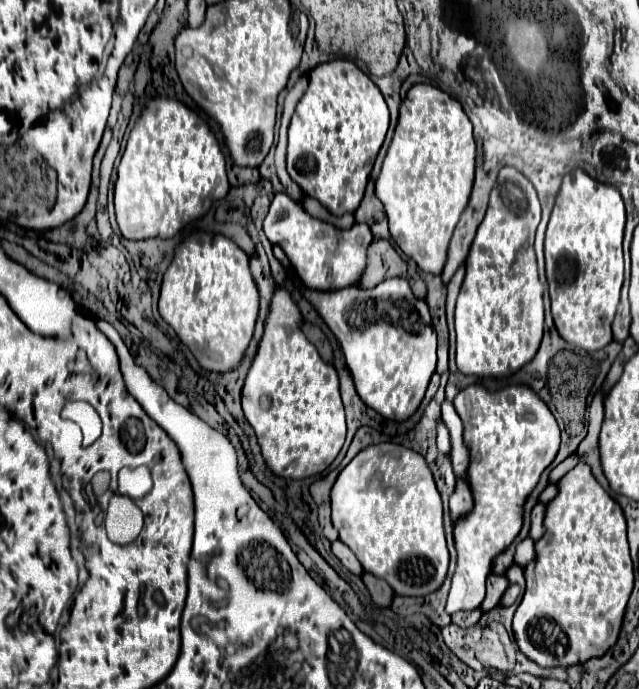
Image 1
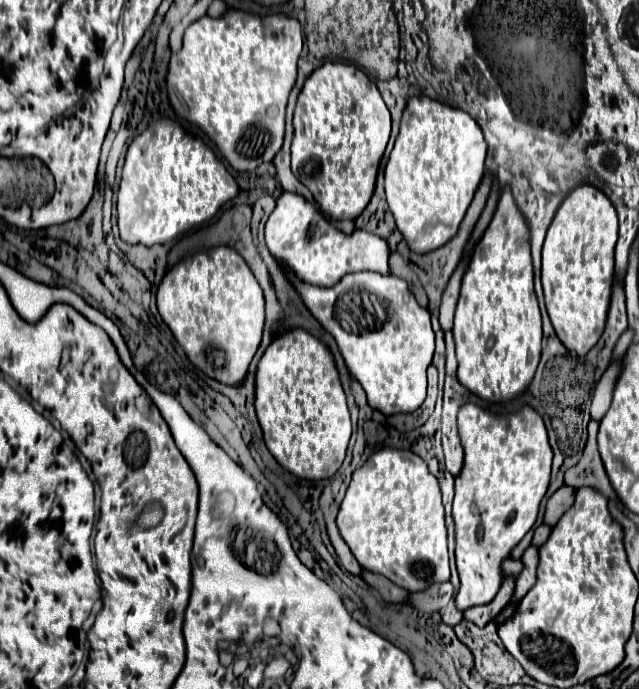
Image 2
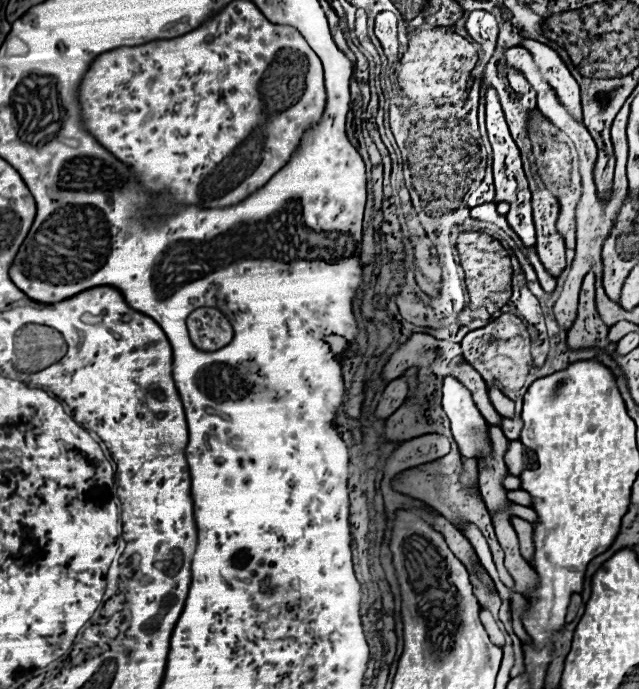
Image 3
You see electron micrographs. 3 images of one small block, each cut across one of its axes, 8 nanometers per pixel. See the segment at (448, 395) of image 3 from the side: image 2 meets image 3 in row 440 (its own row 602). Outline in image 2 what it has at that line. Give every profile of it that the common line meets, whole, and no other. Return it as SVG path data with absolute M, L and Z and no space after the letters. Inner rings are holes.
M464 404L458 412L464 464L456 476L454 522L456 522L456 566L460 590L458 610L488 604L502 584L502 562L512 548L534 526L540 502L550 486L552 448L546 426L530 406L516 414L496 416L476 404Z

